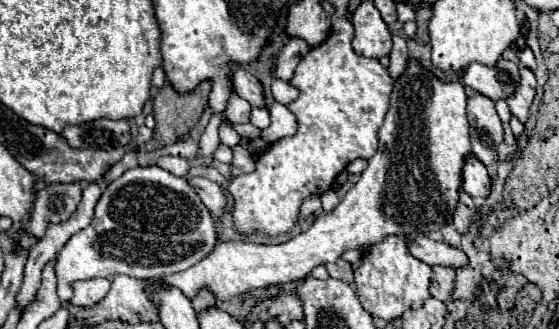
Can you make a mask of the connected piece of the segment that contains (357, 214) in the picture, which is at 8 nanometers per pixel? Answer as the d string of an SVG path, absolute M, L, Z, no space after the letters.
M415 58L407 60L405 72L395 80L391 92L391 104L383 126L379 128L379 148L369 166L361 172L359 182L345 194L339 206L319 216L307 232L301 232L293 240L277 246L247 244L247 242L221 242L213 248L209 256L191 266L189 270L165 276L167 286L177 286L187 298L193 298L201 286L207 286L221 300L229 300L247 290L265 288L271 284L285 284L311 274L319 264L335 262L345 250L377 244L391 234L427 234L439 230L443 224L451 222L453 210L457 206L461 188L461 166L465 156L471 154L469 144L469 122L467 122L467 94L461 82L443 82L435 78L427 68L423 68Z

